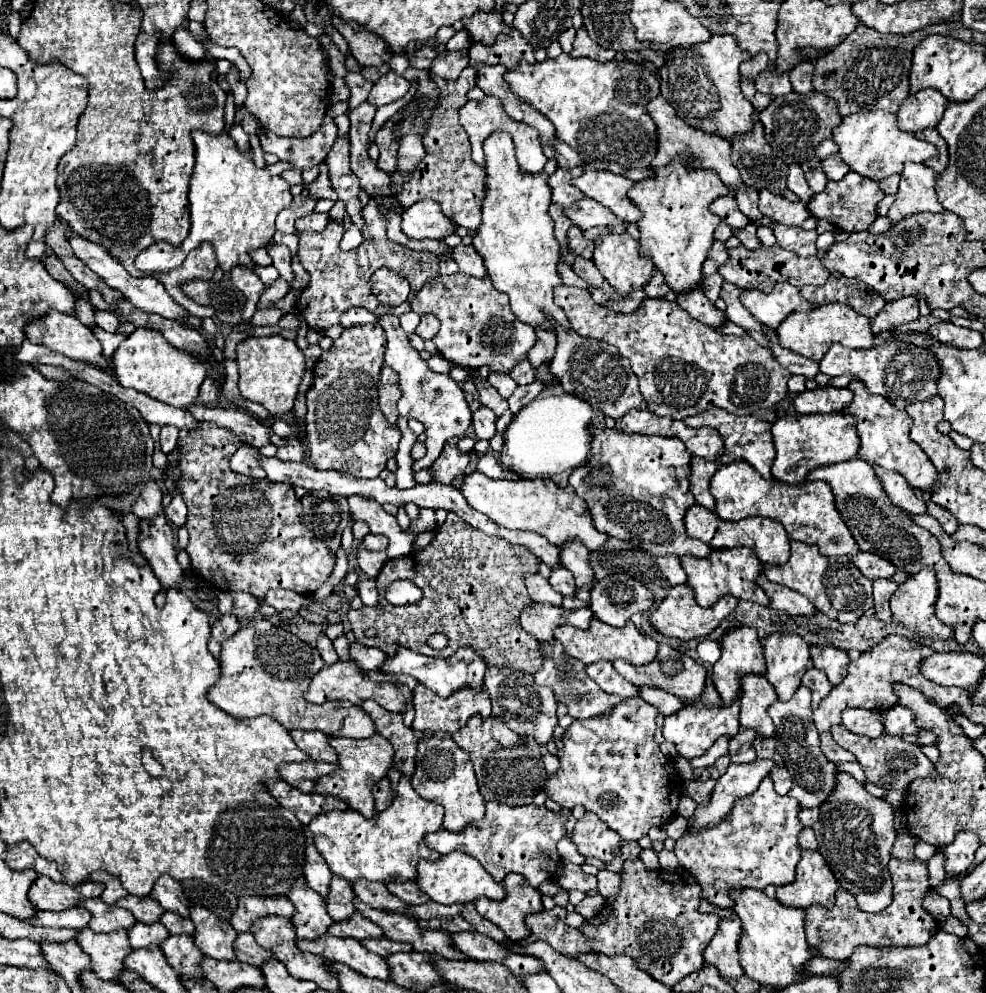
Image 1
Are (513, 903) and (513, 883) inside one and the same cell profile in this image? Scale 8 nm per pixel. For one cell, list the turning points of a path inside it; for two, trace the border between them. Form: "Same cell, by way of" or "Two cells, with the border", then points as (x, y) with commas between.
Same cell, by way of (515, 893)

